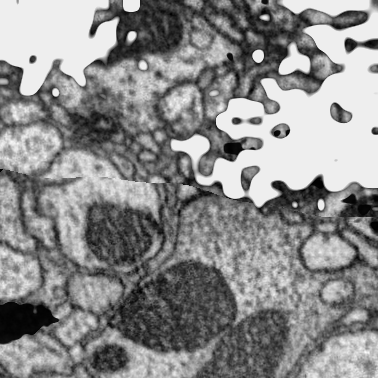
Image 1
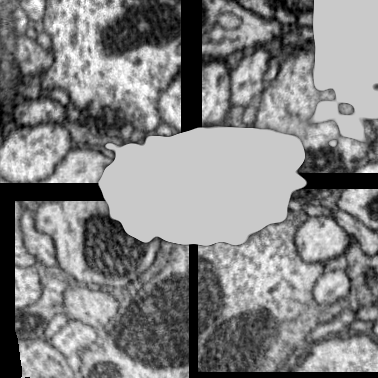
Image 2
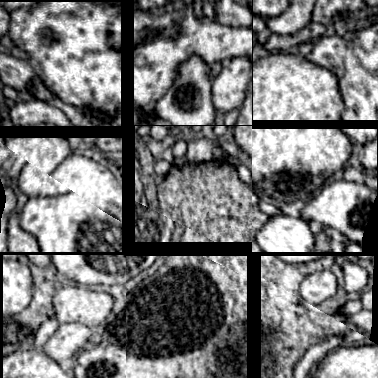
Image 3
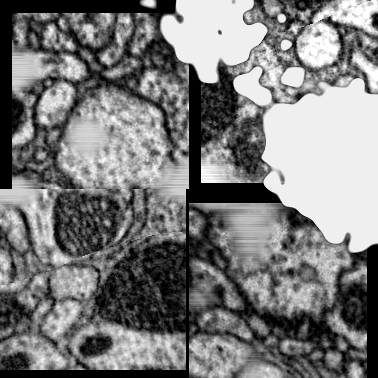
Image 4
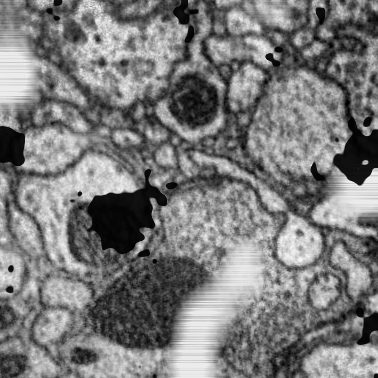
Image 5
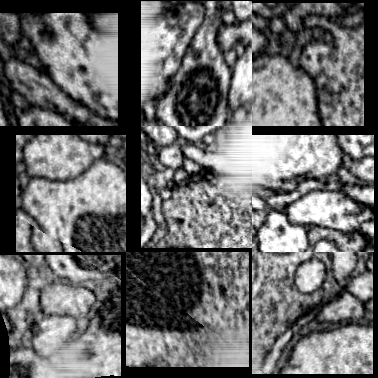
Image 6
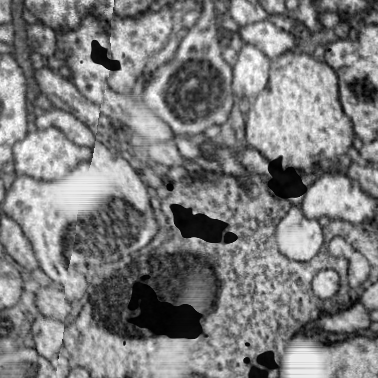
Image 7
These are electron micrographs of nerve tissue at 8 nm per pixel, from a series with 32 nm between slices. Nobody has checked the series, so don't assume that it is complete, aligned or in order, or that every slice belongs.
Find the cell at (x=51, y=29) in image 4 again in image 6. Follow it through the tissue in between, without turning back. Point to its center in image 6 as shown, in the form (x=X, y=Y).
(x=244, y=8)

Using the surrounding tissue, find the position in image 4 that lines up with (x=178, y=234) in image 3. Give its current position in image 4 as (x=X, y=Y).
(x=136, y=226)

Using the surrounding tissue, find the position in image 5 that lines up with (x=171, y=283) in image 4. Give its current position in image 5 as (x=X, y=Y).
(x=166, y=299)

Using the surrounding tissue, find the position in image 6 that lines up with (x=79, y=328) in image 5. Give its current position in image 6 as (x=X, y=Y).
(x=85, y=330)

